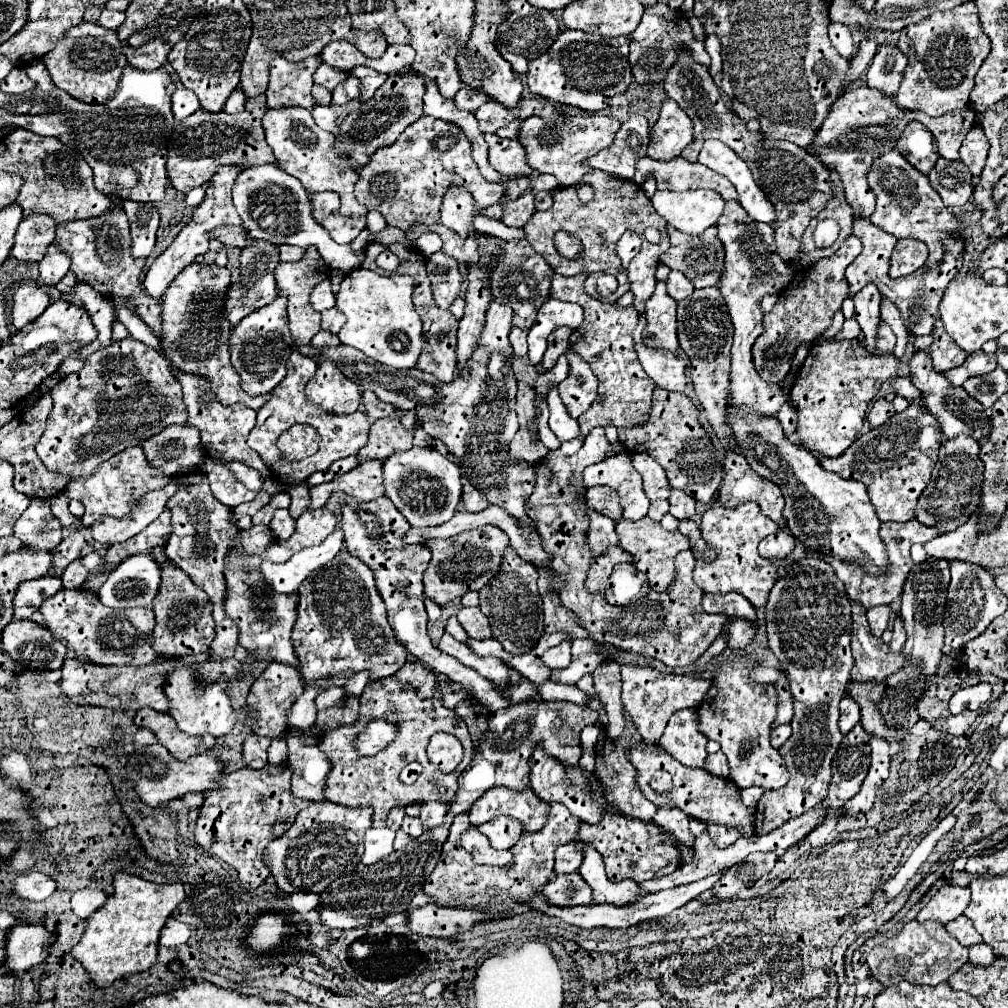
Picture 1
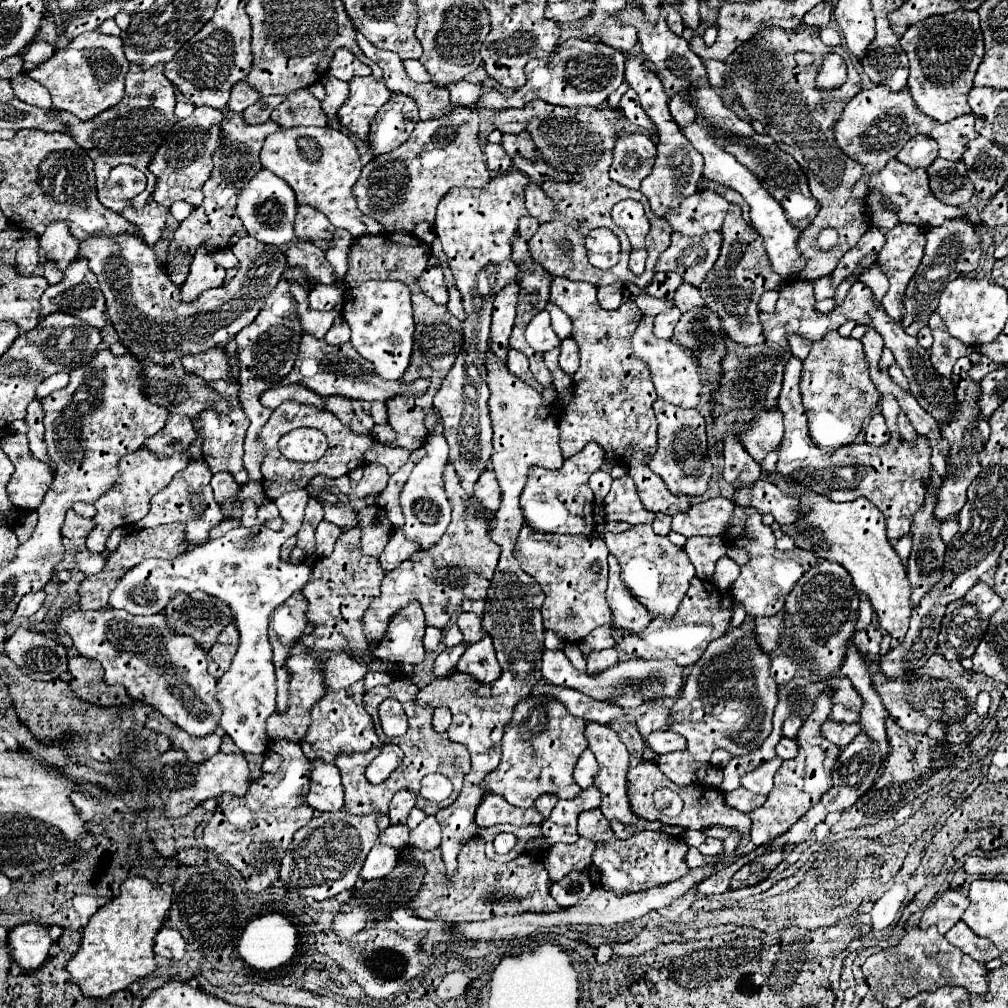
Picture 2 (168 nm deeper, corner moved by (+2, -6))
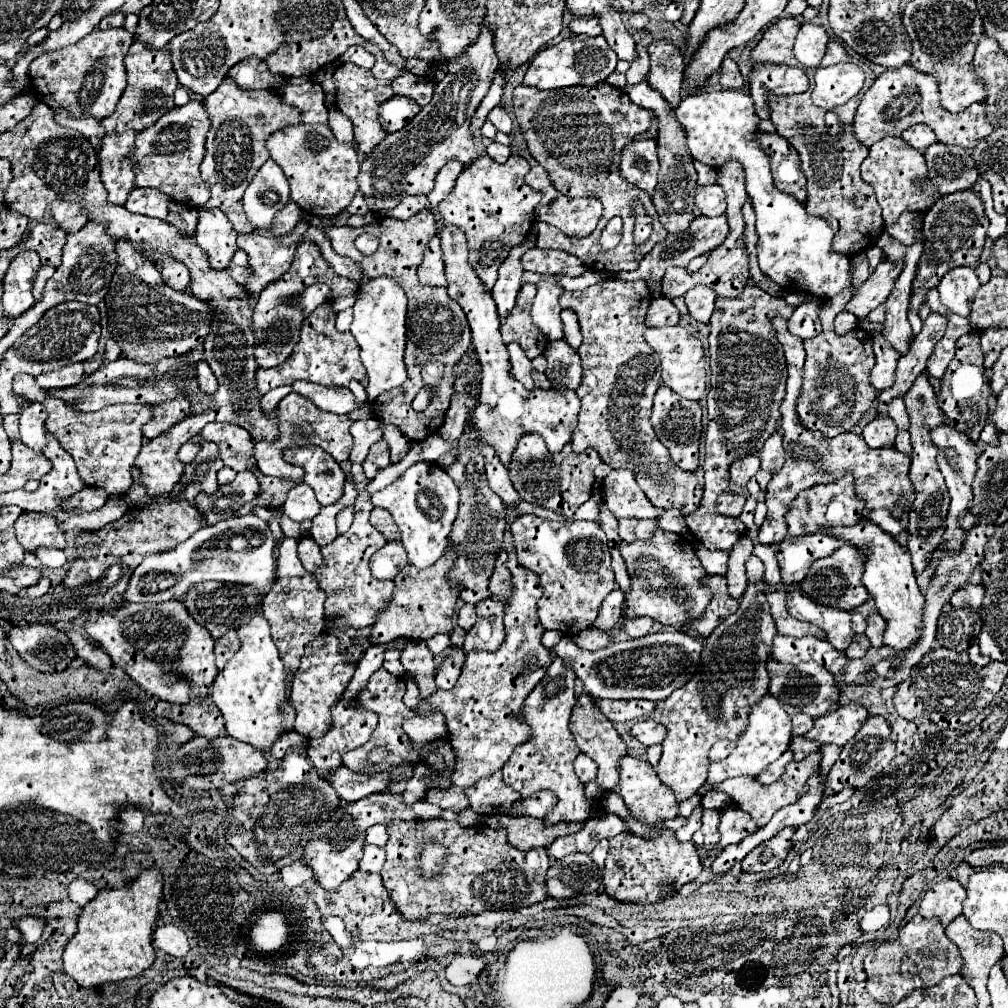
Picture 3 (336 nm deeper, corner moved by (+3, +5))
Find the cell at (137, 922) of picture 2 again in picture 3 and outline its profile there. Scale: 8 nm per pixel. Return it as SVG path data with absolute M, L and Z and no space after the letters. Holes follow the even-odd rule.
M144 870L132 884L120 890L100 890L78 918L78 932L64 948L64 972L82 988L100 986L134 978L156 960L152 932L158 918L158 902L162 898L162 874Z

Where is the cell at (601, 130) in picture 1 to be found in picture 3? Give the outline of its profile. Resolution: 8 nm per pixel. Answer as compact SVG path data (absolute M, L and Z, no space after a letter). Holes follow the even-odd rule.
M496 106L496 108L490 110L488 120L490 120L500 132L504 132L504 134L508 134L508 132L512 130L512 120L510 120L508 112L506 112L504 108L500 108L500 106Z

